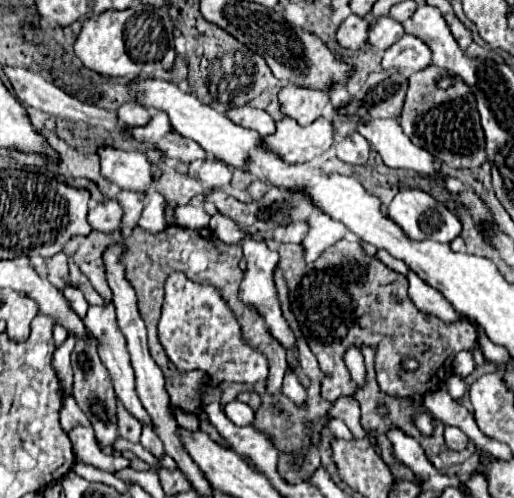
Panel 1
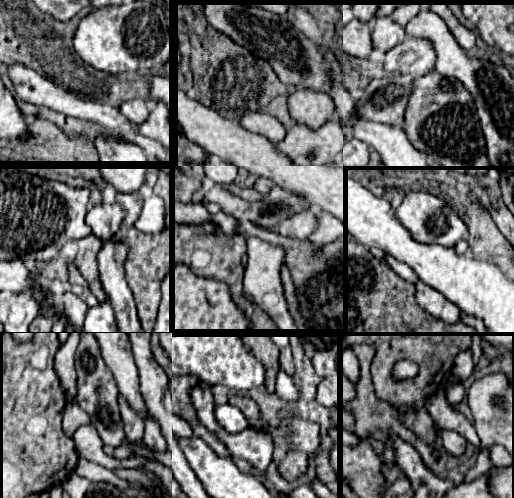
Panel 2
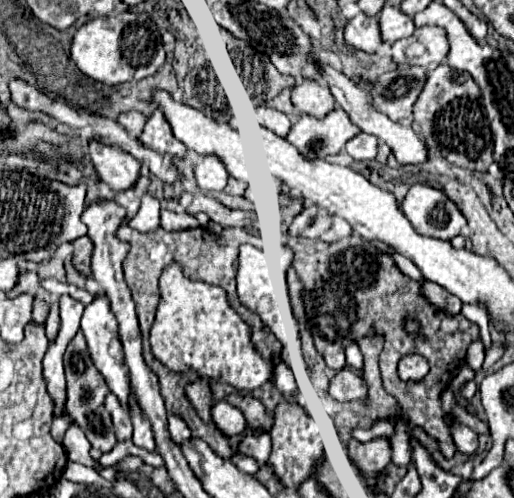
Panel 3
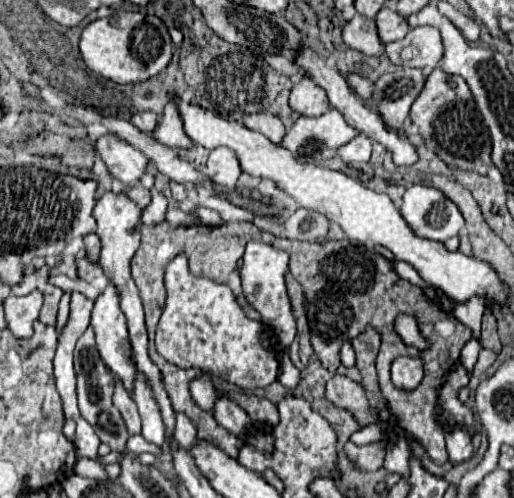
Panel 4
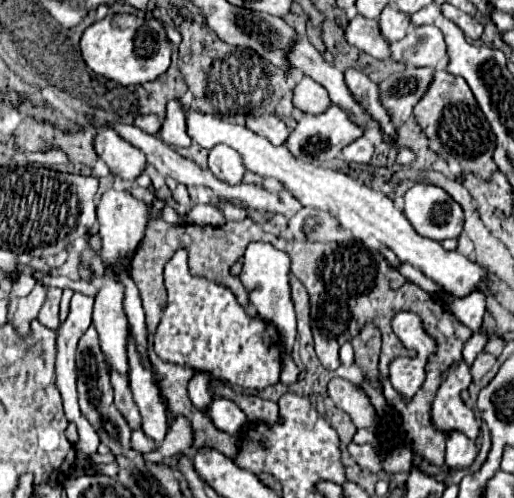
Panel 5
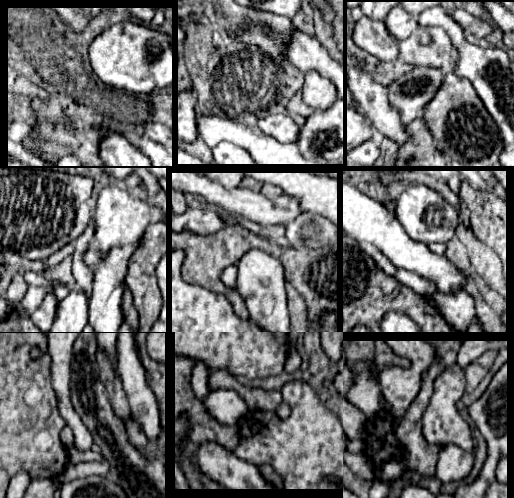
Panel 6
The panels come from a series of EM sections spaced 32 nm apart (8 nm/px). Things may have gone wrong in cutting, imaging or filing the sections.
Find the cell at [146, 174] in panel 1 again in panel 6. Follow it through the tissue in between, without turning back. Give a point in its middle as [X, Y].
[122, 157]

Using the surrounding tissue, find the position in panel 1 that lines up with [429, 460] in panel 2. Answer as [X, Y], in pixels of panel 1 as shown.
[432, 457]

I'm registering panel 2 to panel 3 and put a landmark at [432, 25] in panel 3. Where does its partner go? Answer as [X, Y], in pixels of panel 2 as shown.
[424, 33]

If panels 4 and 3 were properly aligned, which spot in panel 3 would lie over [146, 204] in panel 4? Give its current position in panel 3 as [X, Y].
[138, 207]

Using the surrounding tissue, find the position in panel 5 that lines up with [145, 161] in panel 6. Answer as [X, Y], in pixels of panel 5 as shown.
[138, 153]

